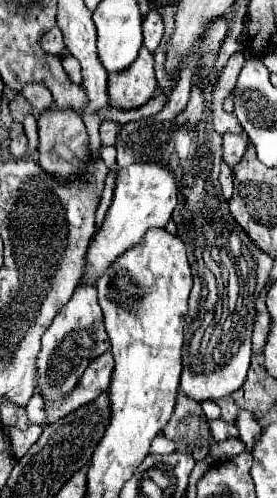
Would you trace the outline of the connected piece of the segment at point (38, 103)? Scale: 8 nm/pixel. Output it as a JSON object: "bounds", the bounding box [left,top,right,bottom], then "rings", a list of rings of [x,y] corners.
{"bounds":[23,84,53,112],"rings":[[[27,84],[23,88],[23,96],[31,102],[33,108],[37,108],[41,112],[45,112],[49,106],[53,106],[51,92],[43,84]]]}

